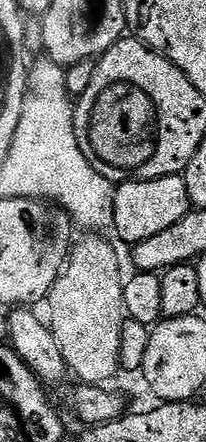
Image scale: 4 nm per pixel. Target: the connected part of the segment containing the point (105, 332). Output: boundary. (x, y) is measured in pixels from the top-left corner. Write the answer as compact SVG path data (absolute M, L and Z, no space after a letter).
M105 237L85 238L89 239L74 246L65 270L49 290L48 299L57 299L57 303L47 303L47 322L55 333L55 341L59 341L59 353L63 353L70 372L77 374L80 382L105 385L113 374L121 371L119 341L127 318L123 301L125 279L117 251L101 239Z

